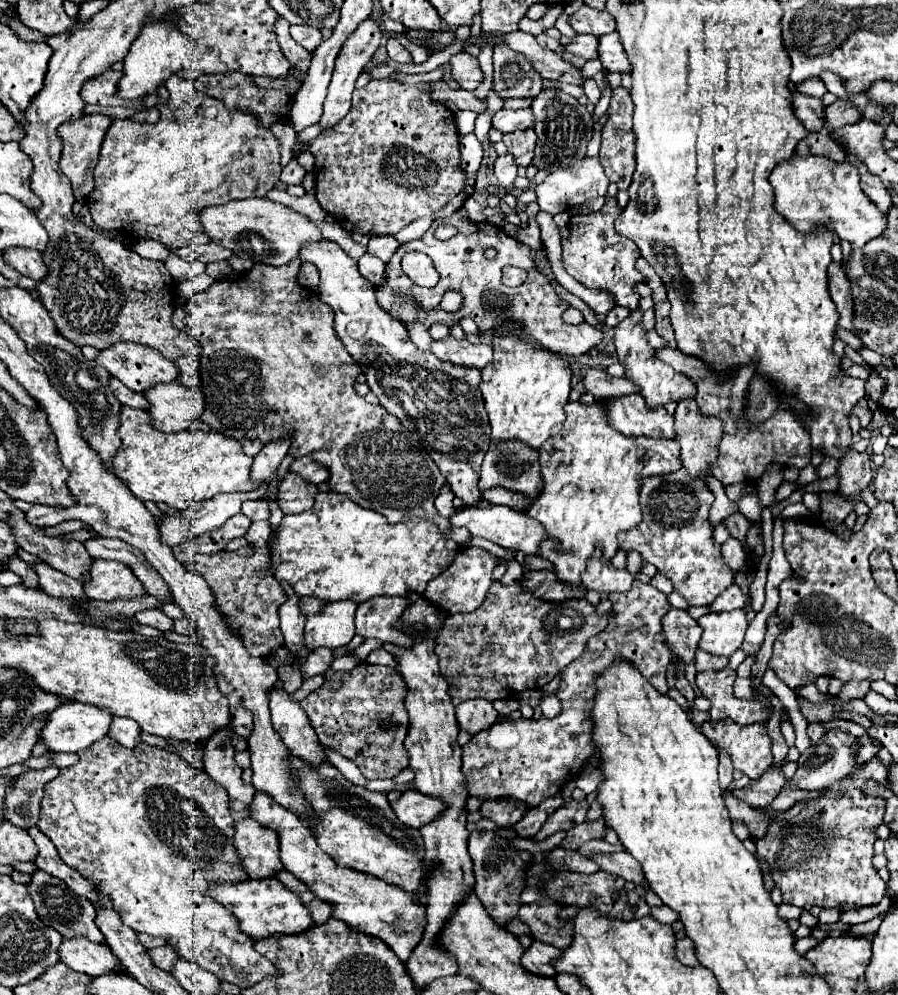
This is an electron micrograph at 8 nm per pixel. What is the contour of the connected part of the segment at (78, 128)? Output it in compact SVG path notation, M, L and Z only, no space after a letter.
M83 114L81 118L65 122L59 126L59 134L63 140L63 152L61 152L59 168L71 180L73 194L77 200L83 200L93 190L93 168L99 162L101 142L103 142L105 132L109 130L111 122L113 122L113 118L105 116L105 114Z

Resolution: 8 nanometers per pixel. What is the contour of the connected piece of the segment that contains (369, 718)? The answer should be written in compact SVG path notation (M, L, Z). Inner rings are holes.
M361 662L349 672L333 672L329 668L323 674L323 678L325 678L323 686L300 703L305 714L309 716L313 730L319 736L319 742L355 762L367 780L395 778L401 770L405 770L409 766L407 750L403 746L403 738L407 736L407 718L403 718L403 714L407 714L403 706L403 692L407 694L407 686L403 688L403 678L399 678L399 672L391 666L373 666Z

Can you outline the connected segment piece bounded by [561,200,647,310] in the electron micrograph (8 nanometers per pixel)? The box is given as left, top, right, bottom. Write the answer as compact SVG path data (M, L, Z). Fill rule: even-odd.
M609 200L607 204L599 210L599 212L593 212L593 214L587 214L587 216L571 216L569 220L569 236L563 238L563 254L561 254L561 260L563 260L563 268L567 270L569 276L573 276L579 284L583 284L585 288L597 288L597 290L607 290L611 292L611 296L615 298L615 302L619 306L625 306L629 310L635 310L637 304L639 304L639 294L635 292L635 286L639 282L647 282L647 278L635 268L635 262L641 258L639 254L639 248L635 246L635 242L627 240L627 238L621 238L615 230L613 230L613 220L621 214L621 208L609 208Z

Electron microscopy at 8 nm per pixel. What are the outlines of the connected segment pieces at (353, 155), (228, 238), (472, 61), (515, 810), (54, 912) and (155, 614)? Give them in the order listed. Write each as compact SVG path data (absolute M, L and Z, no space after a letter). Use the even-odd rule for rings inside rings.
M393 78L371 80L367 86L355 90L347 118L343 118L339 126L321 132L309 144L309 150L315 156L315 198L319 206L351 234L397 234L413 220L445 206L465 186L455 114L447 106L433 100L427 84L403 86ZM397 150L399 166L385 166L389 164L389 156Z
M267 198L231 200L225 206L209 206L201 212L201 222L207 236L215 244L229 248L233 254L237 254L243 260L253 260L269 266L283 266L289 260L297 258L303 246L323 240L323 234L315 226L315 222Z
M461 52L461 54L453 56L449 64L451 64L451 74L461 84L461 88L475 90L479 86L479 82L483 82L483 72L479 68L477 58Z
M485 800L481 806L481 814L497 822L499 826L513 826L517 824L527 810L525 802L509 802L509 800Z
M35 870L33 876L31 876L31 882L27 884L27 890L31 894L31 900L35 904L39 918L47 926L53 926L61 936L65 936L65 938L85 936L85 938L89 938L91 942L97 942L97 944L105 942L101 930L95 926L95 906L85 896L75 894L63 880L53 878L51 874L47 874L43 870Z
M161 608L143 610L139 616L141 616L141 618L139 618L139 622L141 622L141 624L153 626L153 628L157 628L157 630L163 630L163 632L169 632L169 630L173 630L173 622L171 622L171 618L167 618L167 616L163 614L163 610L161 610Z

